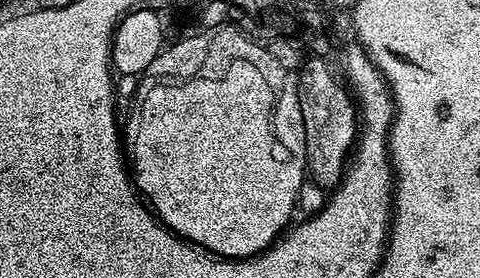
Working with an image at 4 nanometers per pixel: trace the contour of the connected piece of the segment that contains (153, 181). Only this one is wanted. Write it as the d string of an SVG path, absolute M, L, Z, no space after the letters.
M154 96L154 100L148 100L144 106L143 123L140 124L139 139L136 141L136 161L131 163L131 167L134 169L135 187L146 197L151 211L155 213L160 223L169 232L176 233L181 240L187 240L189 244L195 244L198 248L205 248L206 251L212 252L216 256L247 258L257 256L259 252L265 252L266 249L271 248L277 240L281 239L282 233L289 227L288 219L291 218L292 211L296 208L300 187L303 186L304 180L306 184L306 172L303 167L286 168L285 161L274 160L272 144L276 139L273 137L268 140L268 130L272 127L272 120L216 120L216 116L212 116L212 108L208 108L208 102L204 102L202 108L186 108L186 110L164 108L162 110L158 100L160 98Z

